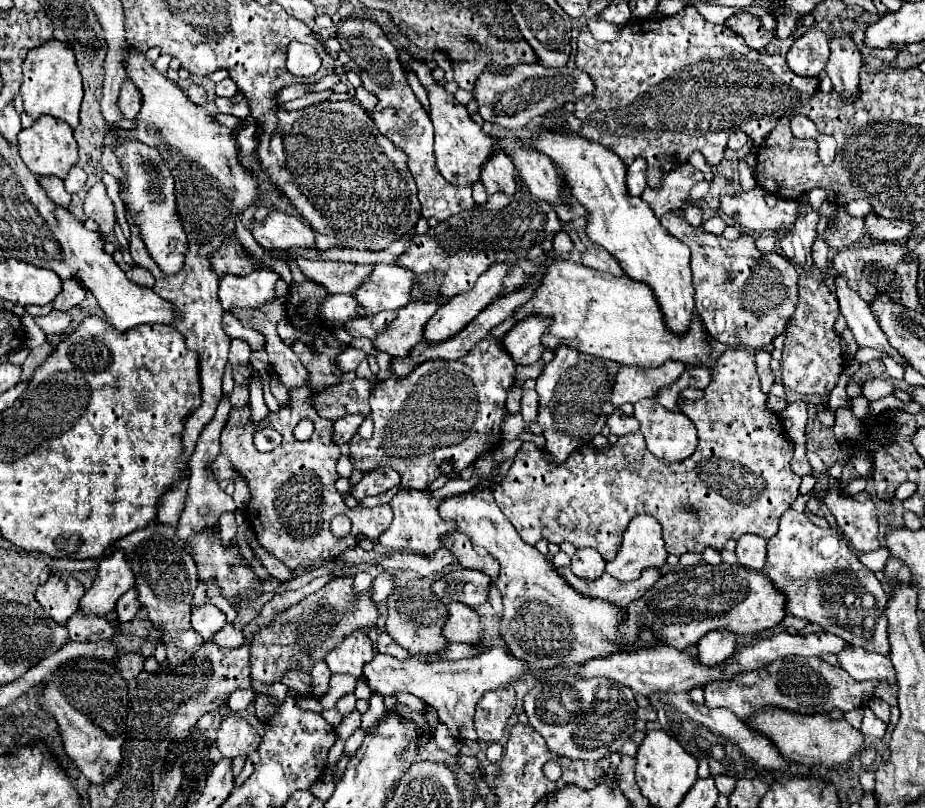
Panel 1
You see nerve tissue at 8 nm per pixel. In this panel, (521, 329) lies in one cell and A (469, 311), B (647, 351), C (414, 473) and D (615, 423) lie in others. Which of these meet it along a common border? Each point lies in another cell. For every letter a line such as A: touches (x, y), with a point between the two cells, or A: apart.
A: apart
B: touches (544, 331)
C: touches (507, 353)
D: apart

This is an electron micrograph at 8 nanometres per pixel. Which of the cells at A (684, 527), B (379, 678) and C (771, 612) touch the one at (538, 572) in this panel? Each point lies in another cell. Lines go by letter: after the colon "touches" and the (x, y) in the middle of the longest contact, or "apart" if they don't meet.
A: touches (509, 519)
B: touches (520, 660)
C: touches (637, 632)

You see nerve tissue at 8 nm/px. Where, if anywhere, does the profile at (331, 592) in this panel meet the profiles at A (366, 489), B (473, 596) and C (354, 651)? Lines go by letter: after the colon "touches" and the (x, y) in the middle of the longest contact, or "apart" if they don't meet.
A: apart
B: apart
C: touches (343, 639)

